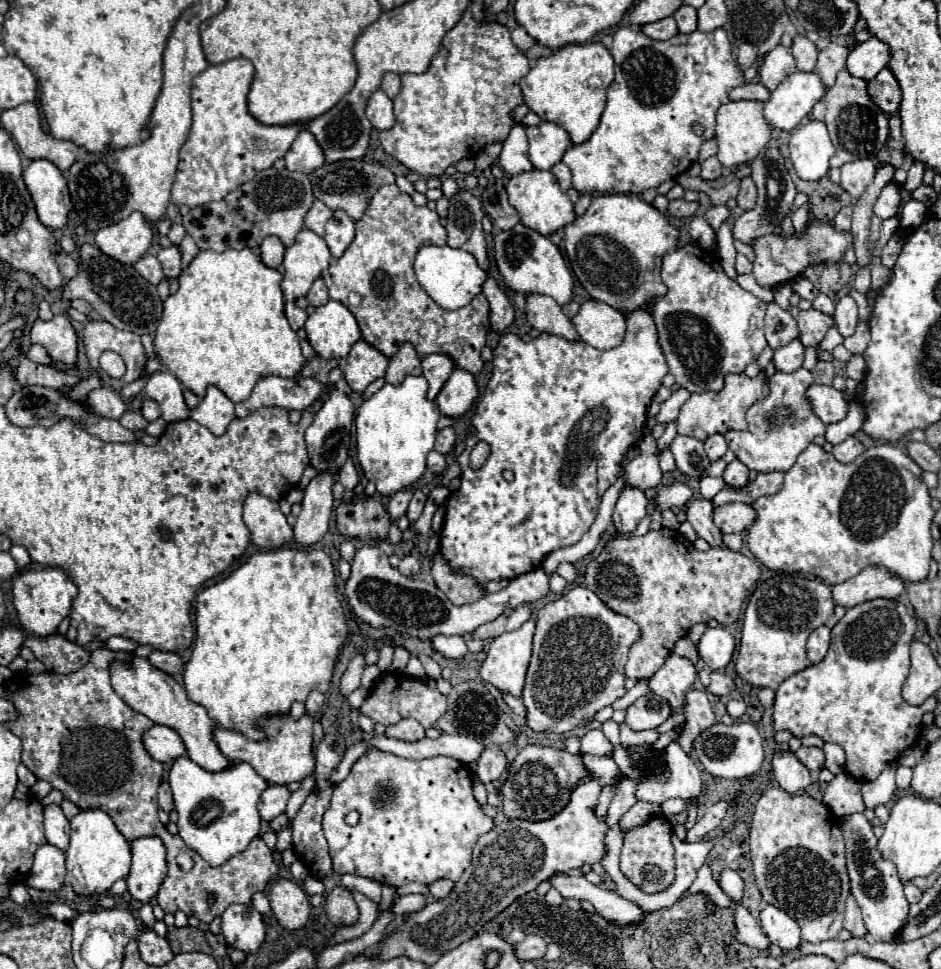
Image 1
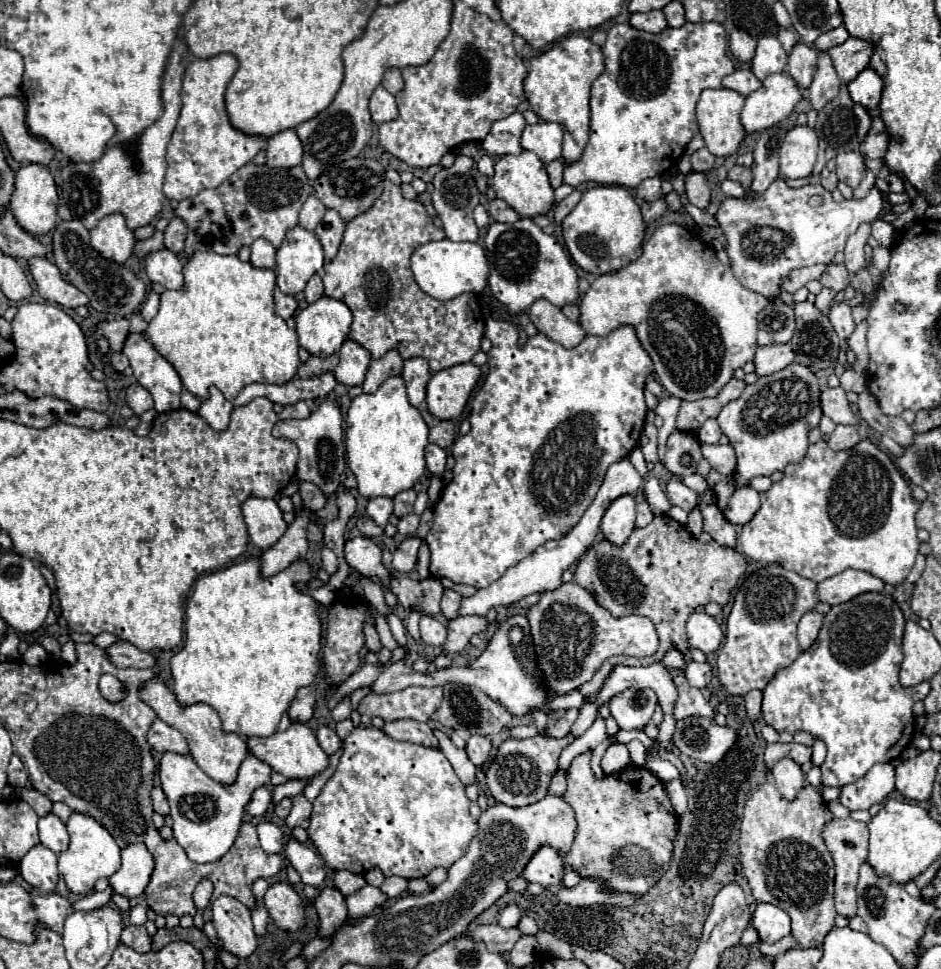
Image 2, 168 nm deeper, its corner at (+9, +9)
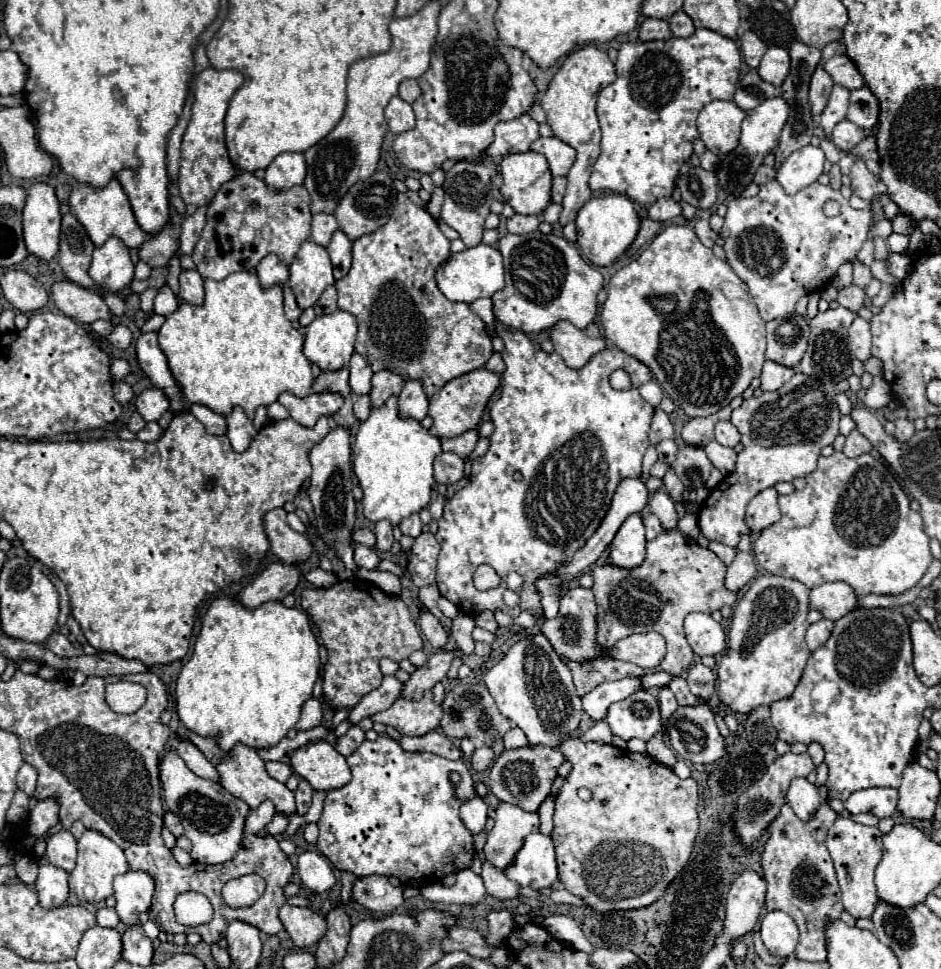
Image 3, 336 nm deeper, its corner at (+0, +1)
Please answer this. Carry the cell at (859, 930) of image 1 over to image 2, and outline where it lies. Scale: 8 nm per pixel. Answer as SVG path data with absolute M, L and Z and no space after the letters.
M832 819L822 829L822 839L834 859L834 899L836 899L836 911L844 917L856 915L856 883L858 883L858 871L862 863L866 863L868 857L868 827L862 821L854 819Z

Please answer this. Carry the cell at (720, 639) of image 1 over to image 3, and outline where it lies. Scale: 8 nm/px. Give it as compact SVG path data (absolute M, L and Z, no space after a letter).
M691 613L685 617L685 633L691 649L703 655L719 655L725 651L727 639L723 627L713 621L711 615L705 613Z

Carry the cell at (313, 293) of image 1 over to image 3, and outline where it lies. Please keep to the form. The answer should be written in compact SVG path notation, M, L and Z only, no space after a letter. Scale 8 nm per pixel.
M331 285L323 291L319 301L315 303L315 313L327 315L327 313L333 313L333 311L337 311L337 289Z

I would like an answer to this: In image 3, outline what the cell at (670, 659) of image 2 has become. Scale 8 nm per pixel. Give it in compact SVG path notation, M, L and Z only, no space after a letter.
M655 671L655 673L651 673L651 675L645 675L645 677L641 679L641 683L643 683L643 687L647 687L647 689L651 689L651 687L663 687L663 685L669 685L671 677L673 677L671 673Z

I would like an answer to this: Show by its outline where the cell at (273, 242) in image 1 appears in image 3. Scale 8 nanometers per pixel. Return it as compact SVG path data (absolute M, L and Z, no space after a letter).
M269 253L257 265L257 277L259 277L261 285L267 289L273 285L283 285L289 279L289 271L287 271L287 265L283 265L283 261L279 261L279 257Z

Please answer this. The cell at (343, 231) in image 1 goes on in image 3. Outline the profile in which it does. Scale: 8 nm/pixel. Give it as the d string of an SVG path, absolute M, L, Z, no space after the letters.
M337 229L331 237L331 243L327 245L327 251L333 263L333 275L335 279L341 279L351 267L351 239L341 229Z

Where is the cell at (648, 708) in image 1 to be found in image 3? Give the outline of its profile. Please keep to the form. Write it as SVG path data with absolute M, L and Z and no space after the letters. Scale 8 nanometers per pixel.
M637 691L629 699L613 703L605 717L613 735L629 741L633 737L649 741L661 729L657 699L647 691Z

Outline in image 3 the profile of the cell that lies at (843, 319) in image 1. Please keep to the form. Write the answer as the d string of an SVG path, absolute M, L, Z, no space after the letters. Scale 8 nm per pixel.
M857 317L849 327L849 349L859 361L871 357L871 329L869 323L861 317Z

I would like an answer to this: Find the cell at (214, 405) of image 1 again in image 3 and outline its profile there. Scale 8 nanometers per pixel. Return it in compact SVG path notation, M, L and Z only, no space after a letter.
M233 407L233 411L229 415L225 415L225 421L227 421L227 433L225 435L229 437L231 447L235 451L245 451L257 433L251 419L243 413L241 407Z

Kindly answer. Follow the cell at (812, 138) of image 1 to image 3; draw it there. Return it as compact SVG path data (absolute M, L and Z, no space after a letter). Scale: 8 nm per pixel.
M807 145L803 149L797 149L783 161L775 179L789 195L793 195L805 189L807 185L815 183L823 173L823 165L825 165L823 149Z

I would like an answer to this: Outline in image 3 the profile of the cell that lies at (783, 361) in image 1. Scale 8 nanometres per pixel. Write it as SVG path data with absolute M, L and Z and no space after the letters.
M765 361L763 373L761 373L761 389L763 391L777 391L793 375L795 375L795 369L787 369L785 365L779 365L775 361Z

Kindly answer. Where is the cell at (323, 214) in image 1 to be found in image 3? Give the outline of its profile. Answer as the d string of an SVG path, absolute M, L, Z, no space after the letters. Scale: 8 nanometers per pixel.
M315 213L311 221L311 241L317 245L327 245L331 241L333 231L337 229L337 219L327 213Z

